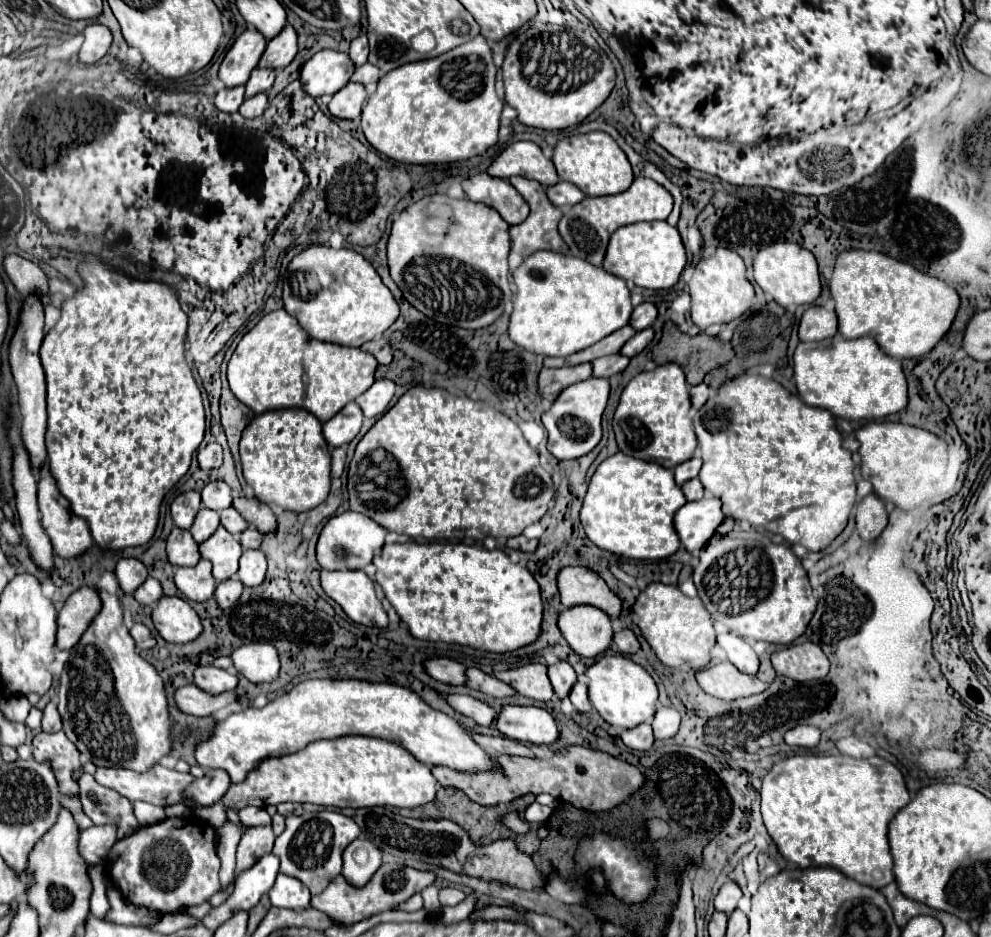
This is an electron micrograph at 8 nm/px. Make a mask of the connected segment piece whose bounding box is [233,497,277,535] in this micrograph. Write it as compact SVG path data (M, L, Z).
M235 497L235 499L233 499L233 507L241 513L241 517L243 517L247 523L253 523L259 533L263 533L263 535L275 533L277 517L275 517L275 513L269 509L269 505L263 505L263 503L257 501L257 499Z

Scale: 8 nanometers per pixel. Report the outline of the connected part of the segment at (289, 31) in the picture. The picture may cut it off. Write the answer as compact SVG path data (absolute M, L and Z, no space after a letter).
M287 25L281 31L281 35L277 35L267 43L267 49L259 61L259 67L283 69L293 61L295 55L297 55L297 33L291 25Z

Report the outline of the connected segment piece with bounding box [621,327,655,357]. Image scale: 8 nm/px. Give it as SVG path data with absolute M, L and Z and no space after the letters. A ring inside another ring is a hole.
M649 327L649 329L639 331L635 337L631 337L631 339L623 345L621 353L623 353L623 355L627 355L627 357L635 357L637 353L641 353L641 351L651 343L653 335L655 335L655 331L653 331L651 327Z

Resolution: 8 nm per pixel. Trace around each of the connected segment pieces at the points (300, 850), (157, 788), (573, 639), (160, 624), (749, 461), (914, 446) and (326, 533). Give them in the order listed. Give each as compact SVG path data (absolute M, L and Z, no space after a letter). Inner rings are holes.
M333 811L319 813L303 813L289 815L285 831L275 839L273 853L281 857L281 873L299 879L311 891L311 895L319 895L331 879L341 873L341 853L343 849L359 837L359 827L351 817Z
M155 765L155 767L151 767L151 771L145 771L145 773L137 773L137 771L131 771L131 769L117 769L117 767L99 767L97 773L95 773L95 779L103 787L117 791L119 795L123 795L131 801L141 799L141 801L147 801L147 803L153 803L153 805L167 807L167 805L175 805L175 803L185 803L183 801L183 789L193 781L193 775L191 773L179 773L179 771L173 771L173 769L165 769L161 765Z
M571 607L559 615L559 629L569 647L581 657L597 657L613 639L611 619L597 607Z
M163 595L151 617L157 633L169 643L189 643L203 631L193 607L179 597Z
M745 373L745 375L739 375L731 381L727 381L713 397L709 397L709 401L697 411L697 415L693 417L693 425L695 425L695 433L697 433L697 439L699 439L699 447L701 447L701 453L703 453L703 467L699 471L699 479L689 479L687 483L681 485L687 501L697 501L697 499L703 499L705 495L705 489L711 491L715 497L719 497L723 501L723 513L725 517L729 517L735 521L735 527L733 531L727 535L729 537L735 537L735 539L745 539L749 545L753 546L753 543L759 543L762 537L765 536L765 531L771 531L771 533L779 533L785 537L787 543L795 545L795 543L801 543L803 547L807 547L809 551L817 553L817 551L823 551L847 525L847 519L849 519L849 513L853 509L853 503L855 503L855 477L853 477L853 469L855 469L855 463L851 459L851 451L847 451L843 447L843 437L835 425L835 419L831 413L827 413L825 409L819 409L819 407L811 407L807 403L803 403L797 395L791 395L785 387L781 387L777 381L773 379L767 379L767 377L761 377L761 375L753 375L753 373ZM771 493L773 493L773 499L775 499L775 517L771 521Z
M867 423L855 437L861 447L861 471L863 479L873 485L877 497L895 503L899 509L913 509L919 505L941 503L957 491L957 483L947 485L947 443L937 435L901 423Z
M345 511L341 515L333 515L317 541L317 563L321 565L321 569L327 571L337 571L337 569L363 569L367 563L373 561L373 555L377 551L381 551L381 547L385 545L385 535L387 529L383 529L381 525L377 525L373 519L369 519L363 513L355 513L355 511Z

